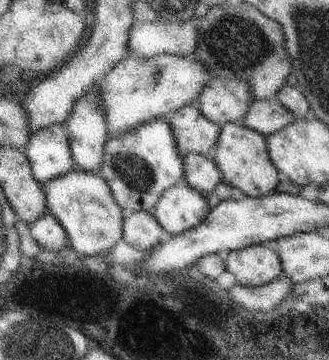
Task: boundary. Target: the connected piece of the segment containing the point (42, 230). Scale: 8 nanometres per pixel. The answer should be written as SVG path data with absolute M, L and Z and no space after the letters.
M46 212L36 222L30 223L29 227L32 238L38 242L42 250L58 252L69 248L68 235L64 227L50 212Z

